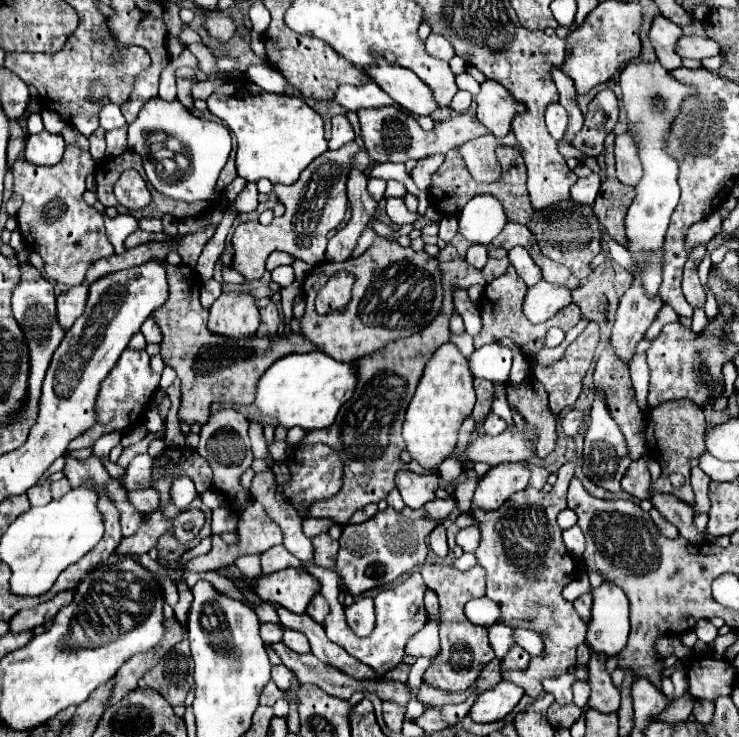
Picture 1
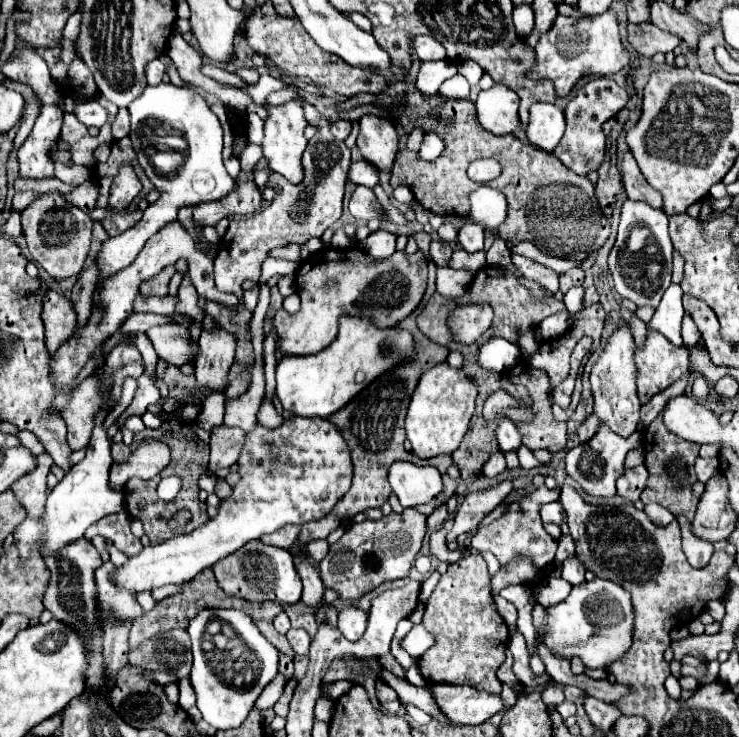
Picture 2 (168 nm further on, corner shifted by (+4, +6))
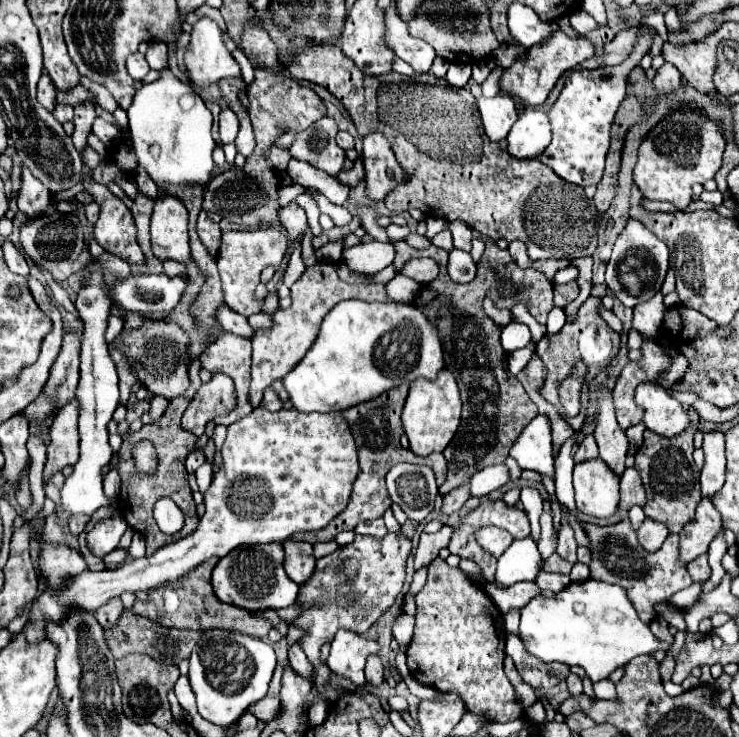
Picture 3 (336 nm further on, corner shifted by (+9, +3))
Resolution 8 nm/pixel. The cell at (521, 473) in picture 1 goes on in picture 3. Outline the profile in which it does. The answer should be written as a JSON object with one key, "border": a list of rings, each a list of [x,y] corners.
{"border":[[[443,525],[433,535],[421,533],[419,547],[417,547],[417,553],[415,553],[415,569],[419,569],[421,565],[429,565],[439,555],[439,551],[449,545],[451,535],[453,535],[453,529],[455,527],[451,527],[451,525]]]}

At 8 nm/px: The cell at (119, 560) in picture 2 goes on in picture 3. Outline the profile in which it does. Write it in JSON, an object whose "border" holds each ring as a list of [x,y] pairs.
{"border":[[[117,513],[109,519],[99,521],[89,533],[87,533],[87,545],[93,555],[103,559],[107,553],[117,548],[120,539],[127,529],[127,521]]]}

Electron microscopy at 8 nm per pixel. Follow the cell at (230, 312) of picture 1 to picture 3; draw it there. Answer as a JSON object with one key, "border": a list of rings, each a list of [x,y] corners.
{"border":[[[213,373],[213,377],[199,387],[189,407],[183,413],[183,429],[201,437],[209,421],[219,415],[227,415],[235,405],[233,381],[225,373]]]}

